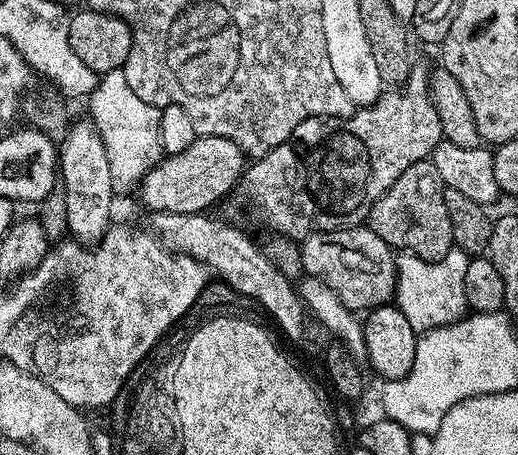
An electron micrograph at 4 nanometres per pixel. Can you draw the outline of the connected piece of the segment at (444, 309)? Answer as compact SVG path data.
M453 248L436 262L421 260L412 254L400 253L395 260L394 305L405 312L405 320L422 336L428 330L436 330L466 318L469 307L465 300L465 268L469 256L464 250Z

